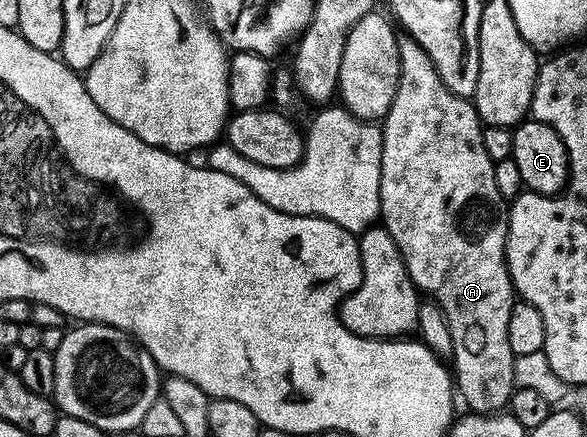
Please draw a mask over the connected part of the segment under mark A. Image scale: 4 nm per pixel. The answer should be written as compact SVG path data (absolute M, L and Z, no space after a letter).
M404 33L398 34L397 48L399 49L399 81L395 89L395 97L389 106L389 112L383 116L383 122L380 124L383 149L381 150L381 176L379 177L379 201L381 202L379 219L391 233L414 287L422 296L428 297L439 305L439 309L447 321L447 329L451 329L451 341L453 342L451 371L455 376L455 387L460 398L461 395L465 398L465 403L469 406L466 408L470 412L478 415L492 415L504 408L501 406L508 401L509 394L515 391L513 382L515 356L511 345L507 345L507 321L511 319L511 309L515 302L513 282L505 264L505 242L507 241L507 221L509 220L507 203L501 198L499 189L495 185L494 162L491 157L487 157L487 149L483 149L483 124L480 117L477 116L472 102L466 96L451 93L451 89L447 89L447 85L443 85L431 57L427 57L425 50L411 36Z

